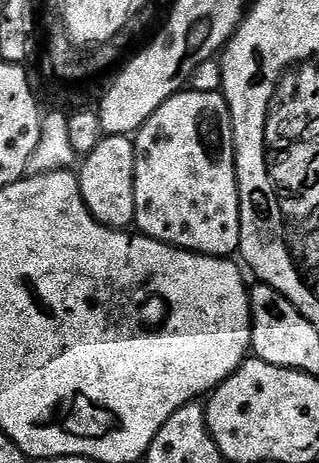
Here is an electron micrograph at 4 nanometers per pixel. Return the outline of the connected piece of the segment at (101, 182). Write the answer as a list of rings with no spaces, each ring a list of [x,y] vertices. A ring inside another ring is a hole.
[[[105,135],[98,141],[98,145],[94,145],[94,153],[83,156],[78,167],[82,197],[86,201],[92,216],[102,225],[113,229],[128,229],[135,224],[135,160],[136,144],[127,135]]]

